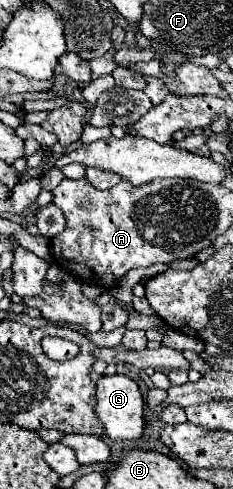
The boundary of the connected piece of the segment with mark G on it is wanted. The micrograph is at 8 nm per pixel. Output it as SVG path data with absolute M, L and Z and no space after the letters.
M123 374L101 376L95 384L95 398L95 416L111 440L137 440L143 434L143 396L131 378Z

